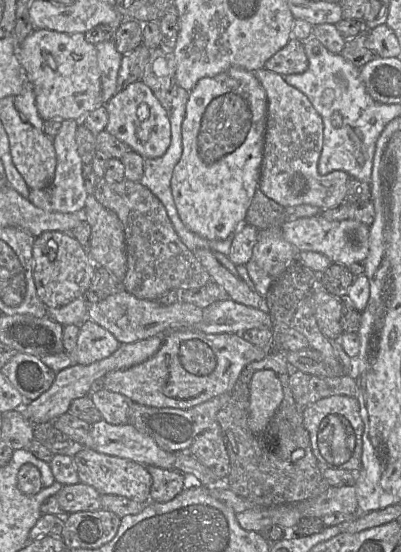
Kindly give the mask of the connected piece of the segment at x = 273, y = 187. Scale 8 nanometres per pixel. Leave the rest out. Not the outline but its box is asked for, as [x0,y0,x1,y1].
[254,67,351,210]

